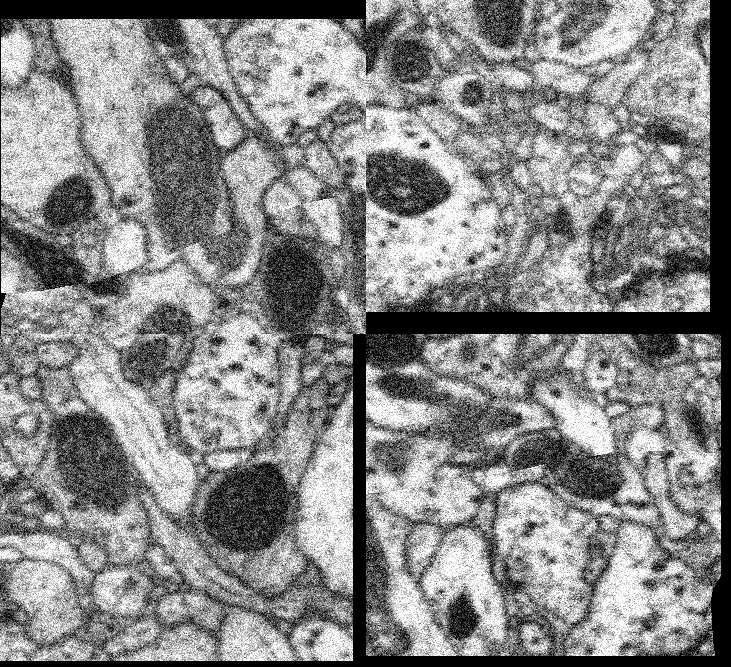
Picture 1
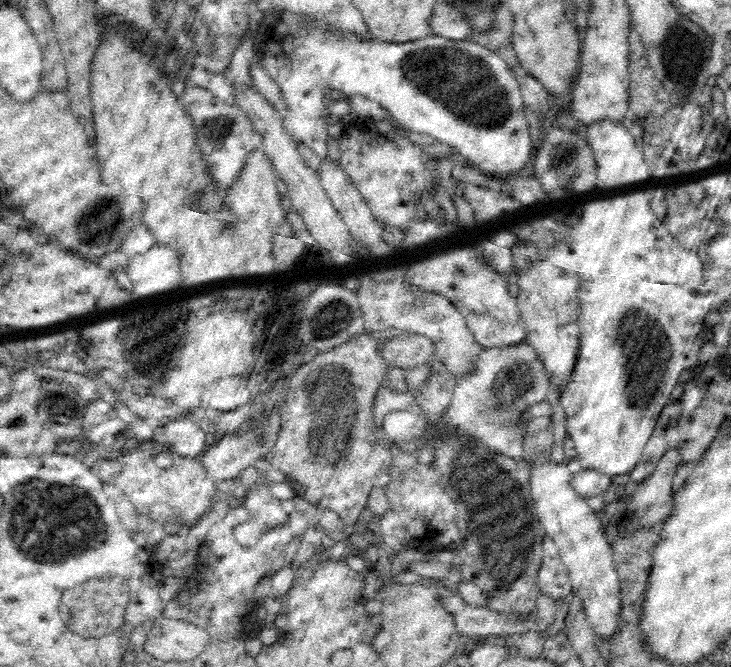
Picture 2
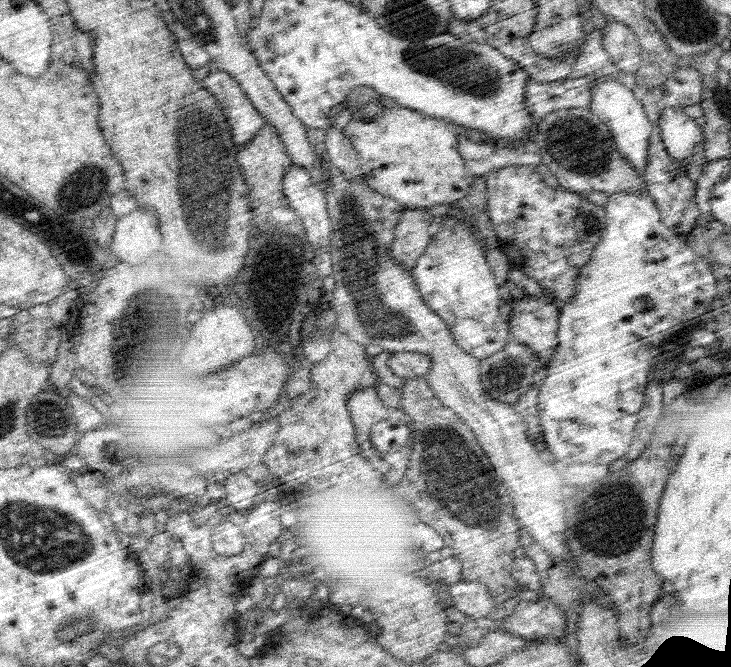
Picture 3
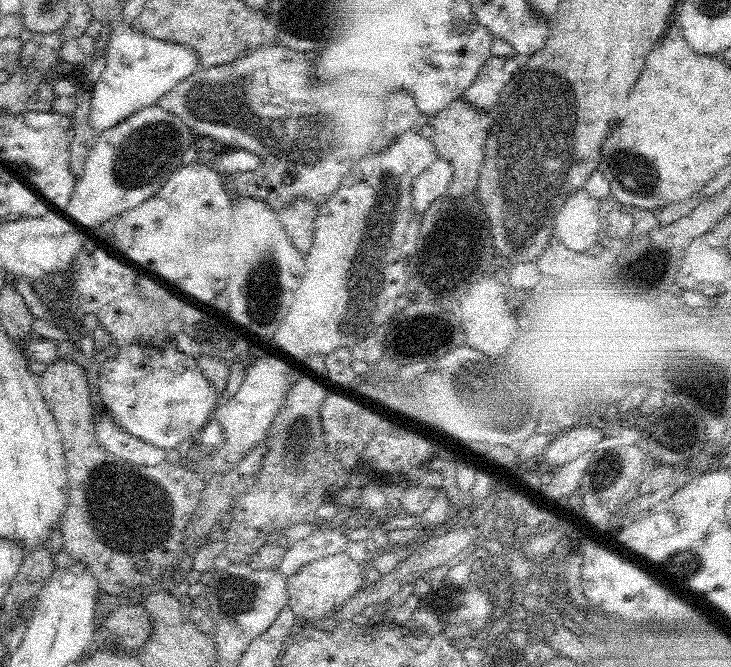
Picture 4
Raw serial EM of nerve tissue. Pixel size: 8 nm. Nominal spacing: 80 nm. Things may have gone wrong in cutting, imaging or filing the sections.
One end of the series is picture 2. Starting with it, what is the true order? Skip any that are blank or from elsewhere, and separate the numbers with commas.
2, 3, 1, 4

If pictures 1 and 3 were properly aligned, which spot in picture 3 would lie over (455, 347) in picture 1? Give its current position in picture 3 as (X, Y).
(483, 22)

